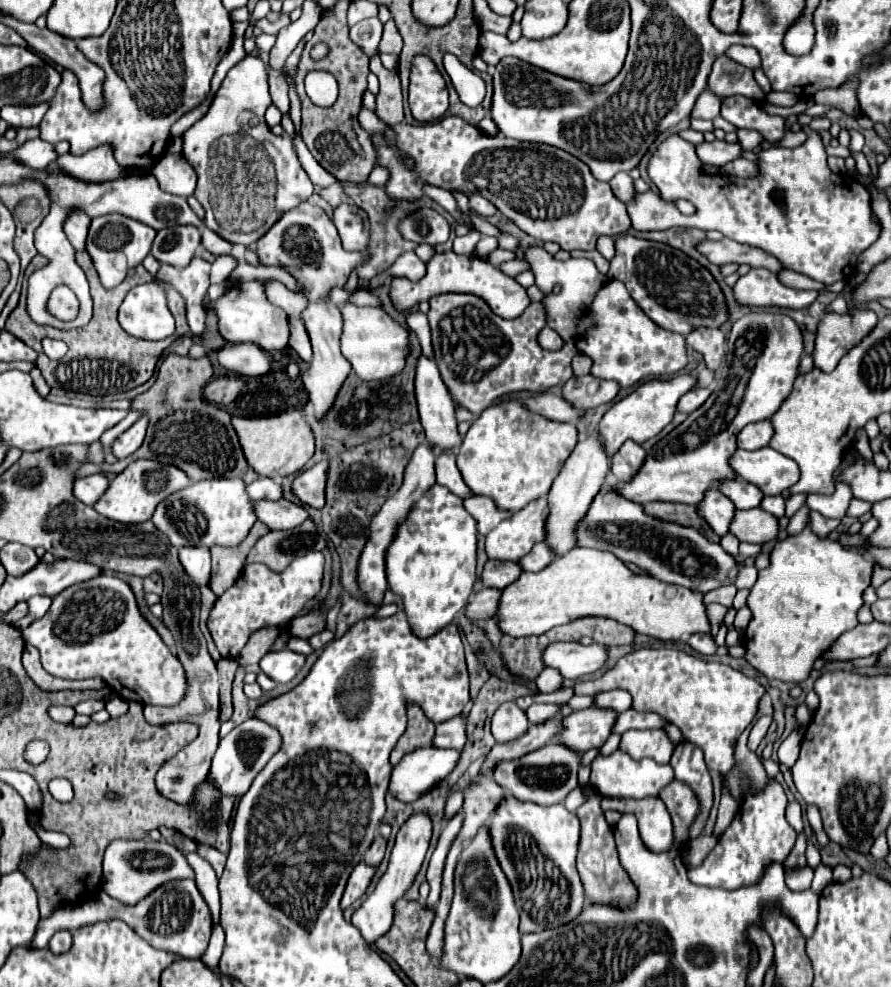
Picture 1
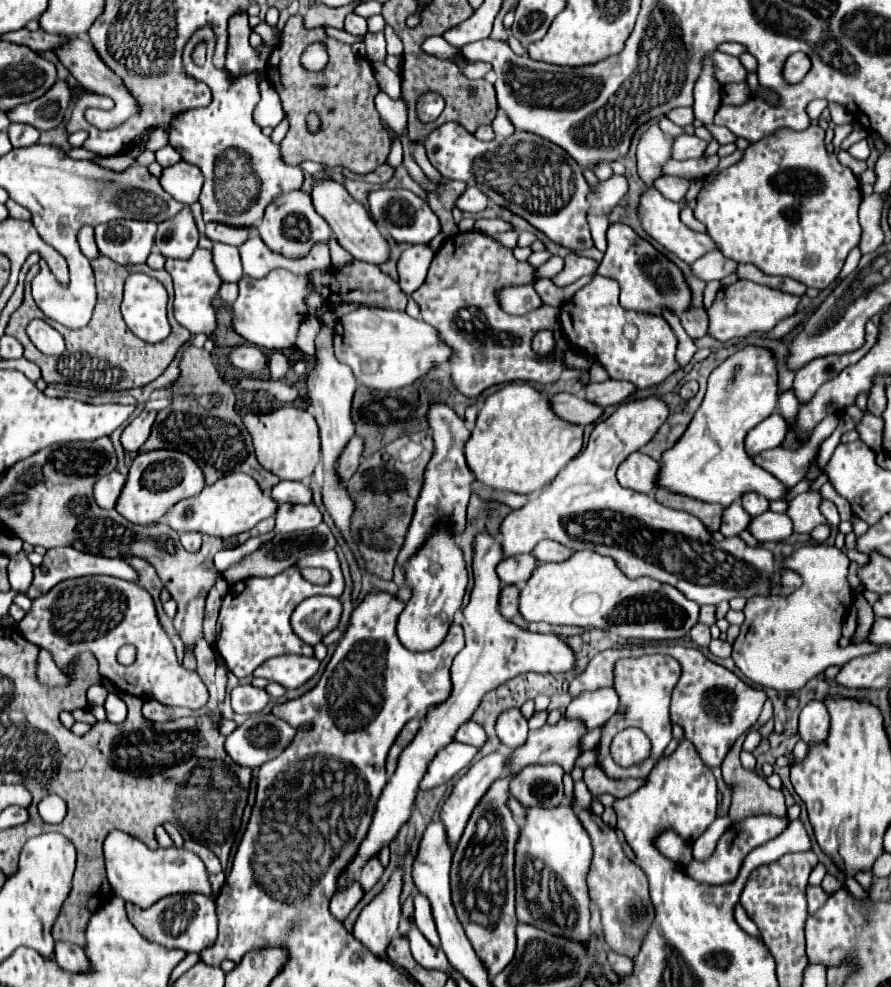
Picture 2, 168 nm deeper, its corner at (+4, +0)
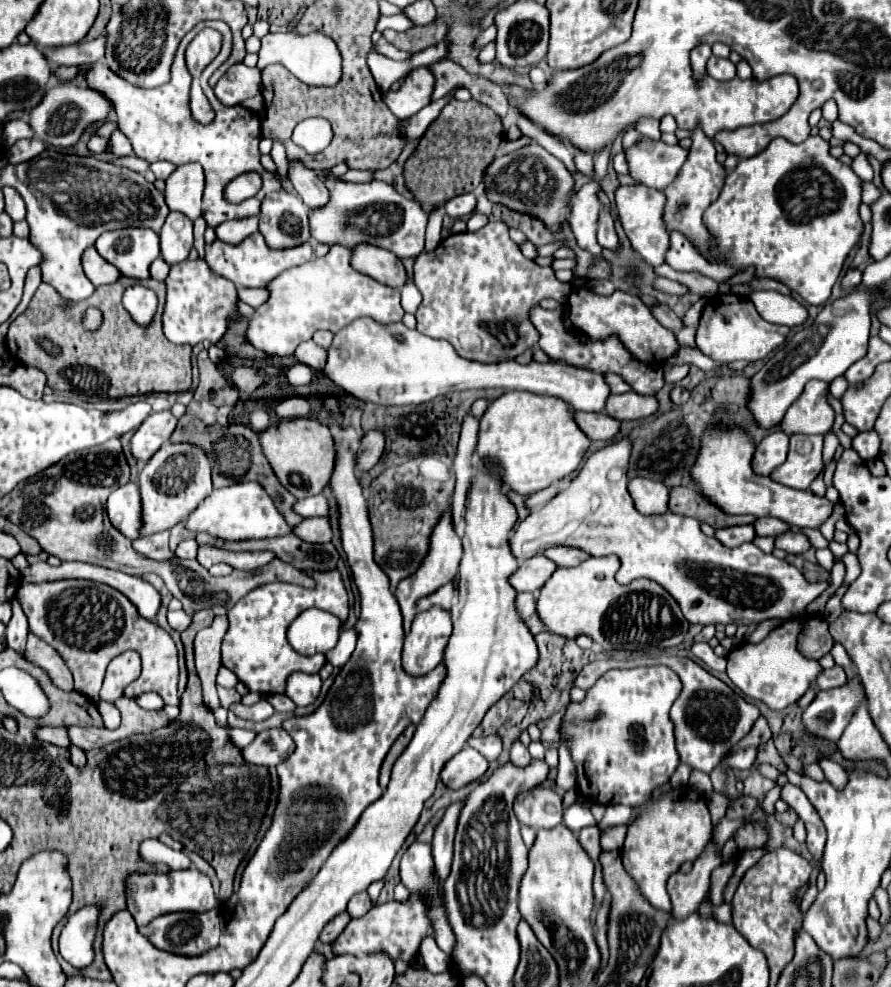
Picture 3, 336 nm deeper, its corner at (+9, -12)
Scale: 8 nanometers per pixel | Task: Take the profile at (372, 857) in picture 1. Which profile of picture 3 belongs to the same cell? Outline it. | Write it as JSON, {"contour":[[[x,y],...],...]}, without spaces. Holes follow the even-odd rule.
{"contour":[[[360,893],[358,897],[352,897],[352,901],[348,903],[350,917],[362,917],[368,909],[372,909],[372,903],[368,899],[368,893]]]}

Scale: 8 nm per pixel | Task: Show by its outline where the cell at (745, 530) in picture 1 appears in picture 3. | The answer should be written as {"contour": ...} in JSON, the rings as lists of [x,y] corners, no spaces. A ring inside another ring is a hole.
{"contour":[[[782,533],[776,537],[776,547],[778,549],[784,549],[788,553],[794,553],[794,555],[800,555],[804,551],[808,551],[812,547],[810,539],[804,535],[804,533]]]}

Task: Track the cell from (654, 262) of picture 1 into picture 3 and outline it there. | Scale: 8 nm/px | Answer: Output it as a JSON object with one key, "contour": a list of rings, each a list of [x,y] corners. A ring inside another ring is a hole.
{"contour":[[[608,209],[602,211],[598,219],[598,243],[606,249],[616,249],[618,247],[618,235],[614,231],[614,219],[610,217]]]}

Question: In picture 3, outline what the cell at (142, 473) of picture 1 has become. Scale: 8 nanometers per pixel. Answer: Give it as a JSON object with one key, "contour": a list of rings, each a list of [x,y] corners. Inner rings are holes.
{"contour":[[[166,441],[158,453],[140,471],[140,495],[142,495],[142,533],[152,535],[164,529],[172,529],[186,519],[210,493],[212,493],[212,469],[204,449],[192,443]]]}

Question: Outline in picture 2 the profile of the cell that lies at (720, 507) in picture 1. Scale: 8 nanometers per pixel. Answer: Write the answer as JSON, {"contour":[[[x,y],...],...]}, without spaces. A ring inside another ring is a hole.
{"contour":[[[733,501],[733,505],[725,507],[725,517],[721,517],[721,533],[725,537],[735,537],[737,533],[741,533],[747,525],[749,525],[751,517],[743,511],[739,501]]]}

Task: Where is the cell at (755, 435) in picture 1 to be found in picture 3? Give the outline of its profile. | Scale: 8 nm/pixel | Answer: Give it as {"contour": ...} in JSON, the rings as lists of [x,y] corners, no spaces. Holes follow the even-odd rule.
{"contour":[[[774,431],[762,439],[756,447],[752,467],[756,475],[770,475],[778,465],[786,461],[788,455],[788,437],[782,431]]]}

